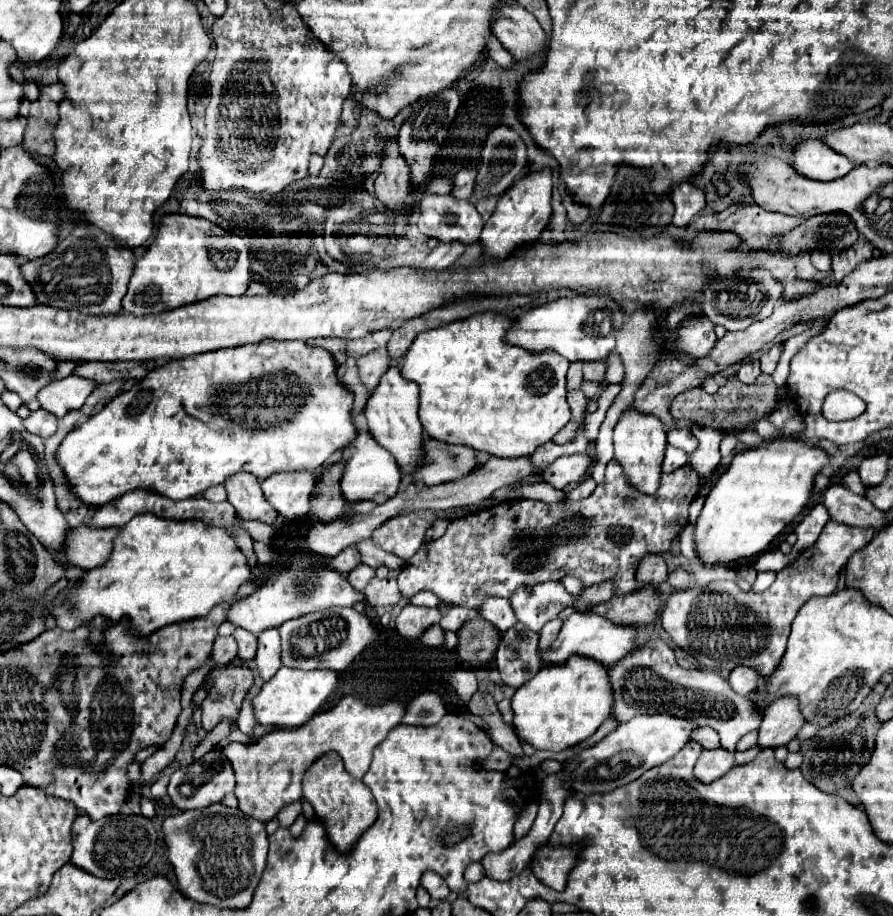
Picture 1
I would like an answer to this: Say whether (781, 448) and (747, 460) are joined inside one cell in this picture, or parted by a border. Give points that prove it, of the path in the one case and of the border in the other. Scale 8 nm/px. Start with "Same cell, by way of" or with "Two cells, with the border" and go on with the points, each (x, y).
Same cell, by way of (756, 457)

